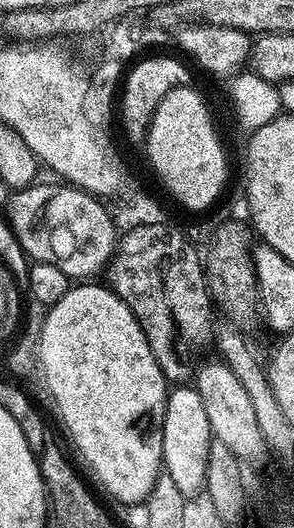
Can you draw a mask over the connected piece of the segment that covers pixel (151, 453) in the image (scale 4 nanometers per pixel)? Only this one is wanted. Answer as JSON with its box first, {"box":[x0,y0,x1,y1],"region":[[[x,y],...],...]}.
{"box":[37,284,167,504],"region":[[[93,284],[74,285],[67,292],[67,296],[63,296],[63,300],[59,300],[54,306],[48,307],[43,332],[41,333],[41,343],[37,349],[39,367],[41,366],[42,372],[45,373],[45,386],[49,389],[49,394],[53,397],[58,412],[61,413],[61,422],[65,425],[70,440],[77,445],[77,450],[85,457],[86,464],[97,473],[97,478],[105,485],[106,492],[117,502],[138,502],[138,504],[141,504],[152,492],[157,475],[163,470],[161,449],[163,448],[163,420],[165,419],[167,381],[156,362],[155,356],[152,354],[151,344],[147,344],[143,329],[136,322],[135,312],[113,290],[106,288],[104,285],[101,285],[102,287],[89,285]]]}

